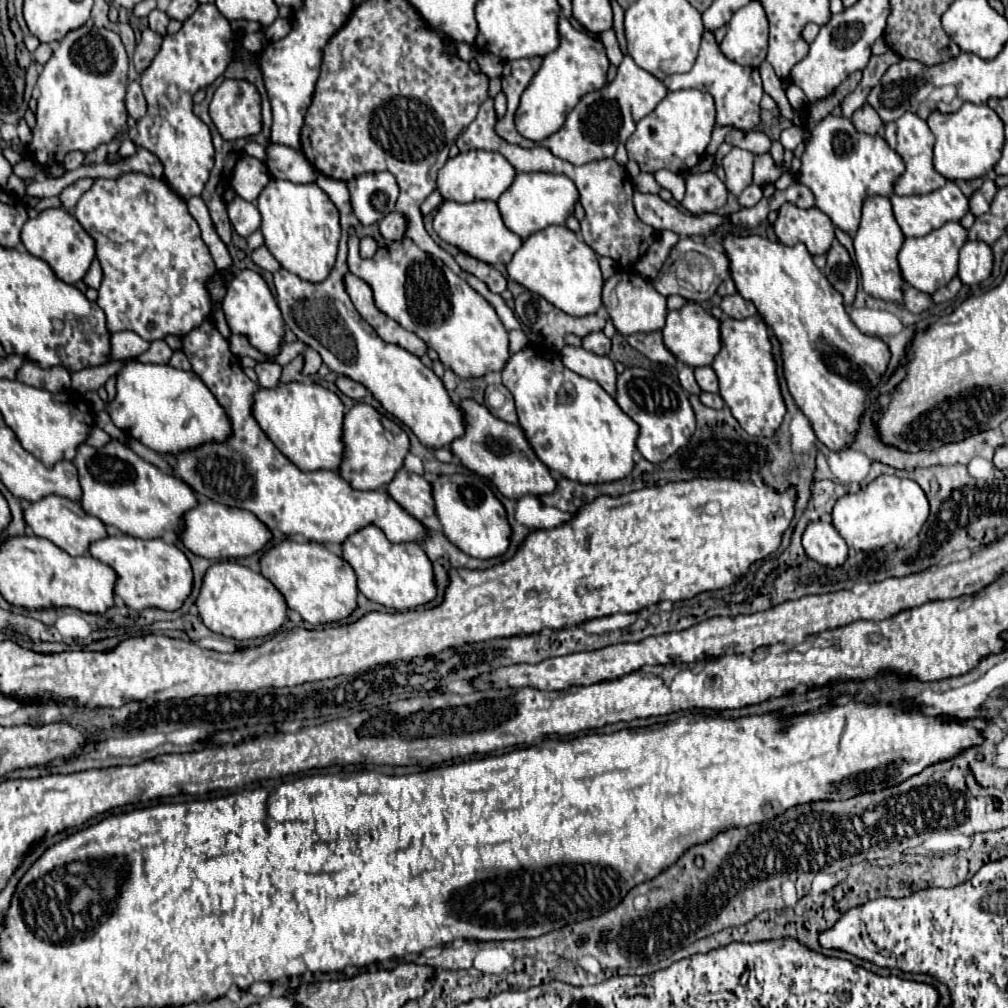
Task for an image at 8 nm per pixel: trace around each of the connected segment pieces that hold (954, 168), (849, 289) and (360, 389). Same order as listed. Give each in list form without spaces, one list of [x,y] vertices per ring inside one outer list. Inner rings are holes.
[[[965,102],[957,112],[953,114],[941,114],[935,110],[927,124],[935,136],[935,154],[933,164],[939,174],[943,174],[947,180],[969,180],[979,178],[987,170],[995,166],[995,162],[1001,158],[1003,150],[1003,122],[991,110],[987,104],[971,104]]]
[[[835,240],[831,250],[827,252],[827,266],[825,266],[827,280],[843,294],[845,306],[849,308],[855,300],[857,292],[857,268],[849,256],[849,252]]]
[[[339,376],[335,384],[337,384],[337,388],[339,388],[345,396],[349,396],[349,398],[353,398],[353,400],[361,400],[361,398],[367,394],[367,388],[365,388],[365,386],[361,386],[359,382],[349,380],[347,376]]]

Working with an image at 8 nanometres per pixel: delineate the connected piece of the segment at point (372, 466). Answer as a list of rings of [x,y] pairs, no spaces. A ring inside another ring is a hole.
[[[355,404],[343,418],[343,460],[339,464],[339,476],[347,480],[355,490],[379,490],[395,472],[403,466],[403,458],[409,450],[409,438],[389,420],[389,426],[383,426],[385,418],[369,404]]]

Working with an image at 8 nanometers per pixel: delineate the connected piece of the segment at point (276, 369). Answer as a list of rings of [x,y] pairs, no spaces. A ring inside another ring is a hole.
[[[259,362],[255,366],[255,372],[259,378],[259,386],[263,386],[263,388],[275,388],[279,384],[281,366],[277,362]]]

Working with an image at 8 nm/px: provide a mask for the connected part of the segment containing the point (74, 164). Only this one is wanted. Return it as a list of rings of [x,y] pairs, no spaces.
[[[69,152],[67,156],[65,156],[65,160],[63,160],[63,168],[65,170],[75,170],[75,168],[79,168],[81,164],[83,164],[83,158],[85,158],[85,154],[83,152]]]

